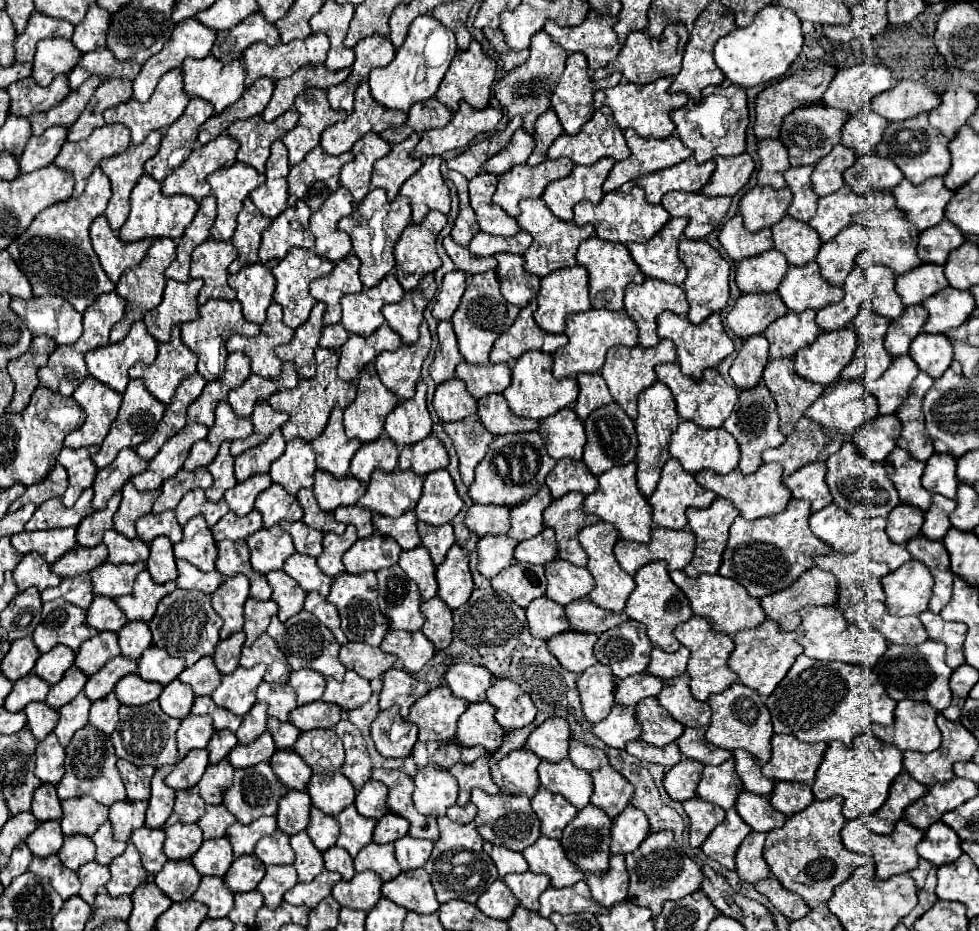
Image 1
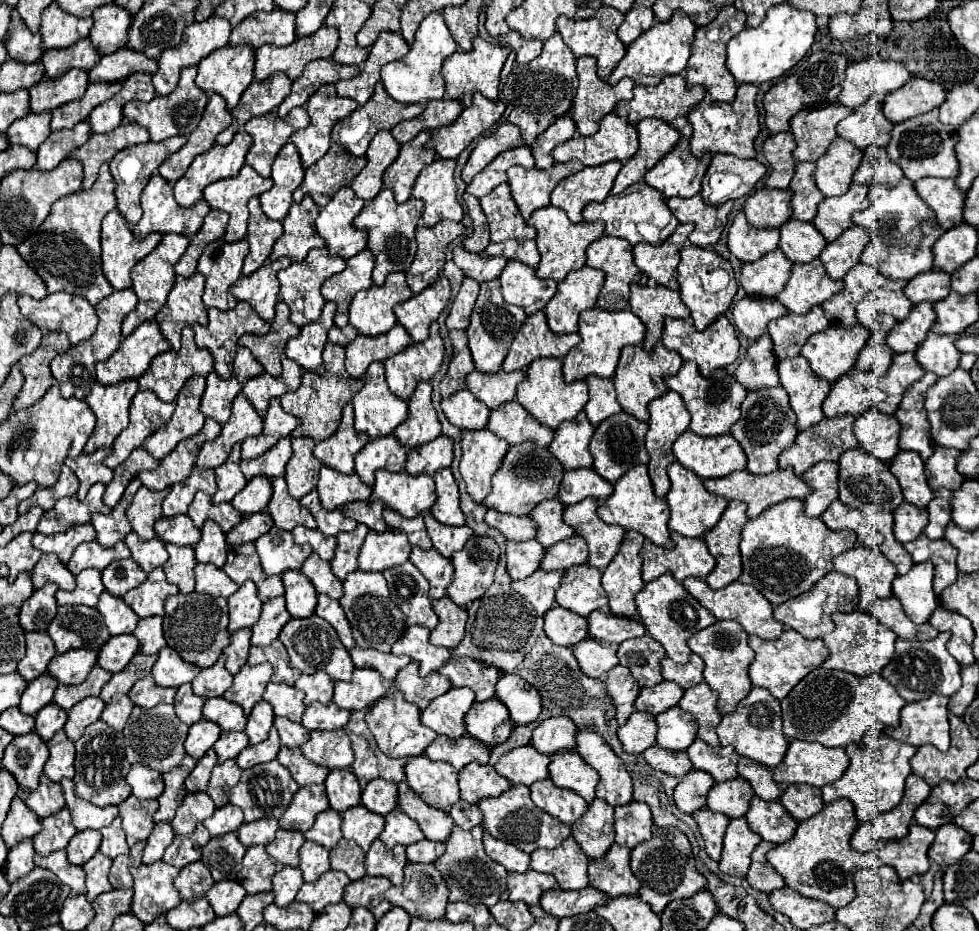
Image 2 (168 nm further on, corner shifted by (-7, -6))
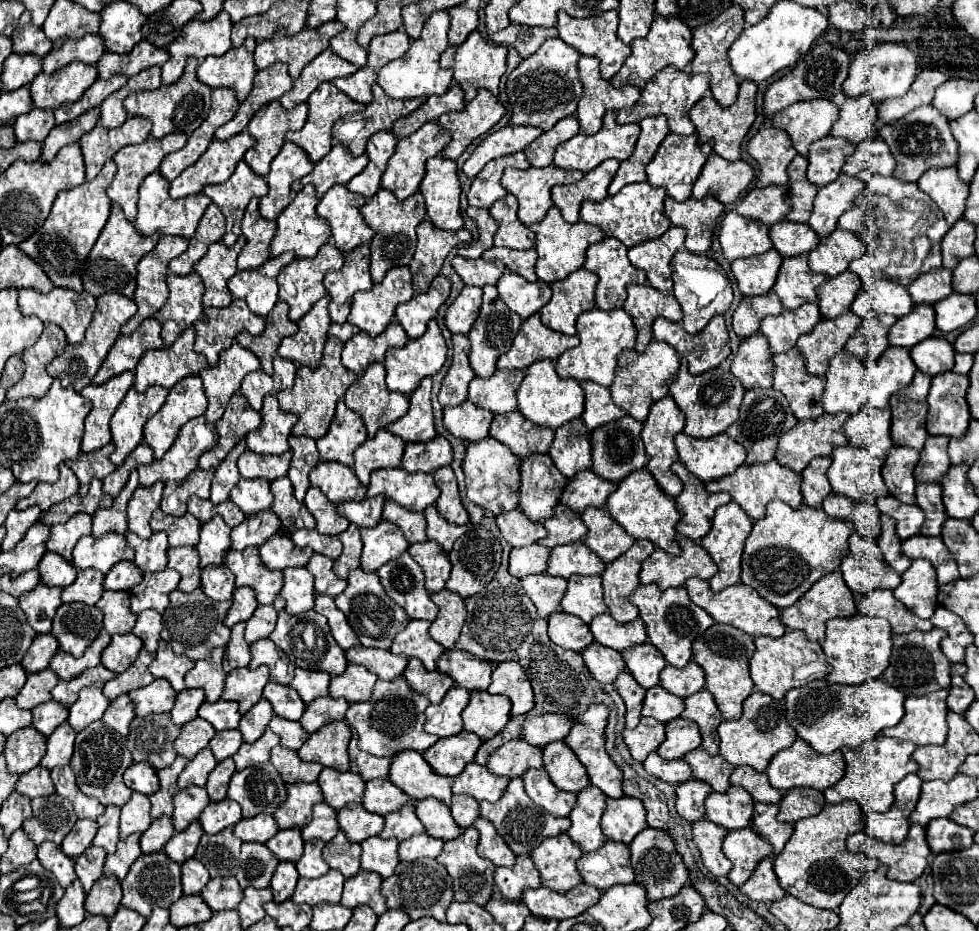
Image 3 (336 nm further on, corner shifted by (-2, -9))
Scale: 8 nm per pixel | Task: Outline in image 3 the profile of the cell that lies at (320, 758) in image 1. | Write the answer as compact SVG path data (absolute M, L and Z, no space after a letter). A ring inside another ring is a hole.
M330 721L306 739L306 743L298 749L298 755L302 761L316 761L336 771L348 771L350 737L352 733L346 721Z

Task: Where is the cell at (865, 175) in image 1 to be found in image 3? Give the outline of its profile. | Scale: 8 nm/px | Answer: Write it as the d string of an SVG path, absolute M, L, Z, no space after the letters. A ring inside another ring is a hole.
M874 135L856 145L854 155L850 155L850 159L846 159L846 165L842 167L842 171L852 177L856 177L864 169L870 169L880 175L892 175L894 167L896 167L896 161L890 153L890 147L886 145L886 141L882 137Z

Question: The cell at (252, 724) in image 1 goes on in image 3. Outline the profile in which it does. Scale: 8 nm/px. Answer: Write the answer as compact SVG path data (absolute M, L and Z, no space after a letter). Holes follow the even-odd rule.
M260 699L246 715L242 715L240 719L240 725L238 725L238 731L242 733L244 741L246 743L254 743L262 737L264 729L268 727L270 719L272 719L272 705L268 703L268 699Z

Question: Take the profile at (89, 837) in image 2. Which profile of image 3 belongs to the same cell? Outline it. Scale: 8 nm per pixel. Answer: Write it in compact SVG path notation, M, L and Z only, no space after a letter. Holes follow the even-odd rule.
M80 819L76 821L74 825L74 831L70 831L70 835L66 835L66 839L62 841L62 851L68 855L68 857L78 857L82 855L90 845L92 845L92 839L96 837L96 821L92 819Z

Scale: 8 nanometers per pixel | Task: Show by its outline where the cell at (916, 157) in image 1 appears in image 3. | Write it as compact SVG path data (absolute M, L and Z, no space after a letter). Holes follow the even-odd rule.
M932 105L918 107L910 111L910 115L904 115L898 119L898 123L890 123L880 127L880 137L888 143L894 159L896 159L896 169L894 177L902 181L918 181L918 177L932 169L932 167L954 167L958 159L958 143L950 131L948 119Z

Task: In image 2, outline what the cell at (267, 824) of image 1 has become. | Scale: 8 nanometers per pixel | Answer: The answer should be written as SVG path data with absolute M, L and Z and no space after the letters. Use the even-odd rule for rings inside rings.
M275 818L257 820L257 822L245 822L237 830L237 838L245 848L259 846L259 844L265 846L265 844L271 844L271 840L275 840L277 830L279 830L279 822Z

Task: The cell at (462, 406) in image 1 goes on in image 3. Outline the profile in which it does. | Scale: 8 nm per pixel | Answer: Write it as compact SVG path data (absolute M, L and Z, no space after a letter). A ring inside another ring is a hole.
M470 401L444 409L444 427L462 441L480 441L488 437L492 419L494 419L494 413Z

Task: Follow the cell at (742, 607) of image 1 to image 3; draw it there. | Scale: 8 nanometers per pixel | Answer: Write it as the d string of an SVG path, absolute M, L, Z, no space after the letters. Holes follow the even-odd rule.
M692 577L686 581L686 591L690 595L690 599L706 609L714 621L718 623L726 623L726 625L732 625L736 629L742 629L744 633L748 635L754 635L754 637L760 637L760 635L770 635L770 637L782 637L786 633L786 627L782 625L780 621L780 609L774 607L772 603L768 603L766 599L762 599L752 587L744 585L744 583L736 583L732 587L726 587L718 593L714 593L708 585L708 581L704 579L698 579L698 577Z

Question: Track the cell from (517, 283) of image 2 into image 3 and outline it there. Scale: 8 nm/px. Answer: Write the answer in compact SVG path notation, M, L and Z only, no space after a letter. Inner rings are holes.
M510 271L502 275L496 287L498 287L500 299L508 305L508 309L518 313L522 319L528 319L532 313L542 309L552 297L548 283L544 281L530 283L524 277Z

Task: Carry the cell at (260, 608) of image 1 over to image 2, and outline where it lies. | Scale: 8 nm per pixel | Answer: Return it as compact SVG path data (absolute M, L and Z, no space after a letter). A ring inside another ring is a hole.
M271 598L263 604L263 612L261 618L255 622L253 636L251 636L251 644L253 646L269 646L277 634L281 632L281 628L289 622L289 612L285 608L285 598Z

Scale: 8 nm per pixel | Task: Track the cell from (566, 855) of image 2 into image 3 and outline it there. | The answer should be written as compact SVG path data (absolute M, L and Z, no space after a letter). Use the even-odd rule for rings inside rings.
M566 833L546 837L532 853L530 859L534 861L542 887L554 891L568 891L574 885L582 883L582 875L576 869L576 861L582 857L578 843L574 843Z

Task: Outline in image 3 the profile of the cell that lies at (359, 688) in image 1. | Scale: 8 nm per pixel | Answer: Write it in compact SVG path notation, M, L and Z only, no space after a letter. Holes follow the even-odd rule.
M348 663L344 675L332 677L330 697L334 697L334 699L344 697L348 703L366 701L366 699L370 699L370 693L372 693L372 687L376 681L378 681L378 677L374 673L370 673L366 667Z

